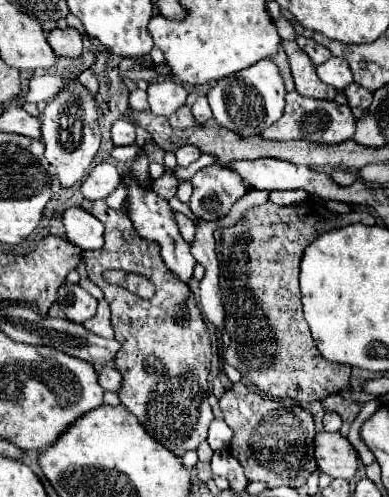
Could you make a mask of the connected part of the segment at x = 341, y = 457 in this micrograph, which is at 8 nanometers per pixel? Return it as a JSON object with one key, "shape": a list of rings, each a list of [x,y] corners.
{"shape":[[[319,433],[315,437],[315,459],[329,477],[351,481],[357,473],[357,451],[341,433]]]}

